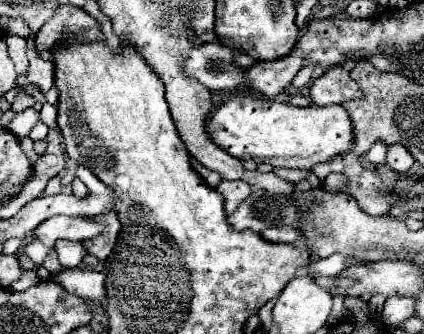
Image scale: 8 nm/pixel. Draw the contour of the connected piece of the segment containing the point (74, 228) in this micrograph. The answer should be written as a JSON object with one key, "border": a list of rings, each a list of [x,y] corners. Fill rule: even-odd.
{"border":[[[56,215],[48,221],[44,221],[40,227],[36,227],[34,235],[48,247],[52,247],[58,239],[68,241],[86,241],[94,239],[102,231],[102,223],[94,219],[84,217],[68,217],[68,215]]]}

